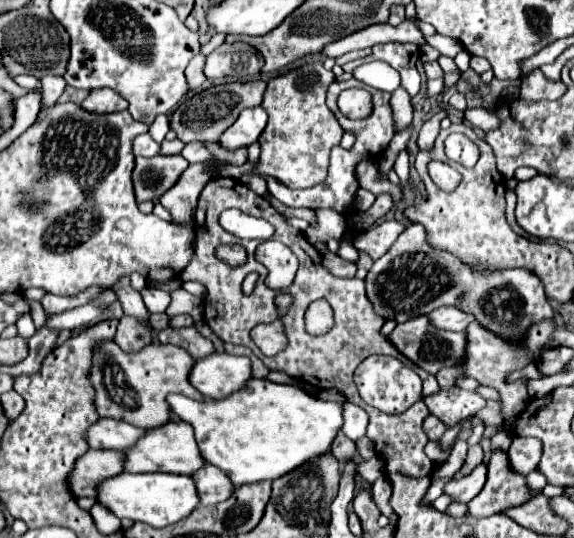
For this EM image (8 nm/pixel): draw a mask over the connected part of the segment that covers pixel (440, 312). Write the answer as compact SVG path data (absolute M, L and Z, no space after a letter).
M456 306L436 308L436 310L432 310L428 314L428 318L430 318L430 324L434 328L438 328L438 330L454 330L454 332L466 330L466 326L474 320L472 314L466 314Z

